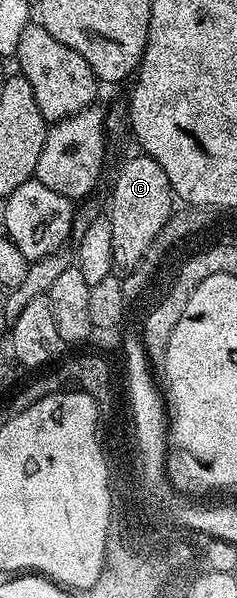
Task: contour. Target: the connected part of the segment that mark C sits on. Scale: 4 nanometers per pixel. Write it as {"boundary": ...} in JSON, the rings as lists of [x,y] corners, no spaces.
{"boundary":[[[136,154],[131,156],[119,168],[119,173],[115,176],[115,185],[111,188],[111,212],[109,211],[109,219],[113,226],[113,262],[112,269],[116,273],[129,273],[132,265],[139,258],[139,253],[144,253],[150,248],[150,244],[154,242],[162,228],[173,213],[173,193],[169,186],[169,178],[165,178],[165,170],[161,170],[161,166],[157,166],[157,162],[153,162],[153,158]]]}

